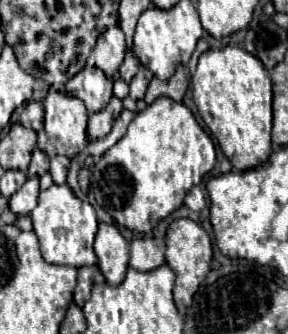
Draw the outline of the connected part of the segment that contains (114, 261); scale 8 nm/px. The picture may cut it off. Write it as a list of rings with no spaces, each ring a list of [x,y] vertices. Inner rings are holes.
[[[101,224],[99,232],[95,236],[95,254],[99,258],[99,270],[105,276],[105,282],[109,286],[119,286],[125,278],[127,266],[129,266],[129,242],[121,236],[121,232],[113,224]]]

